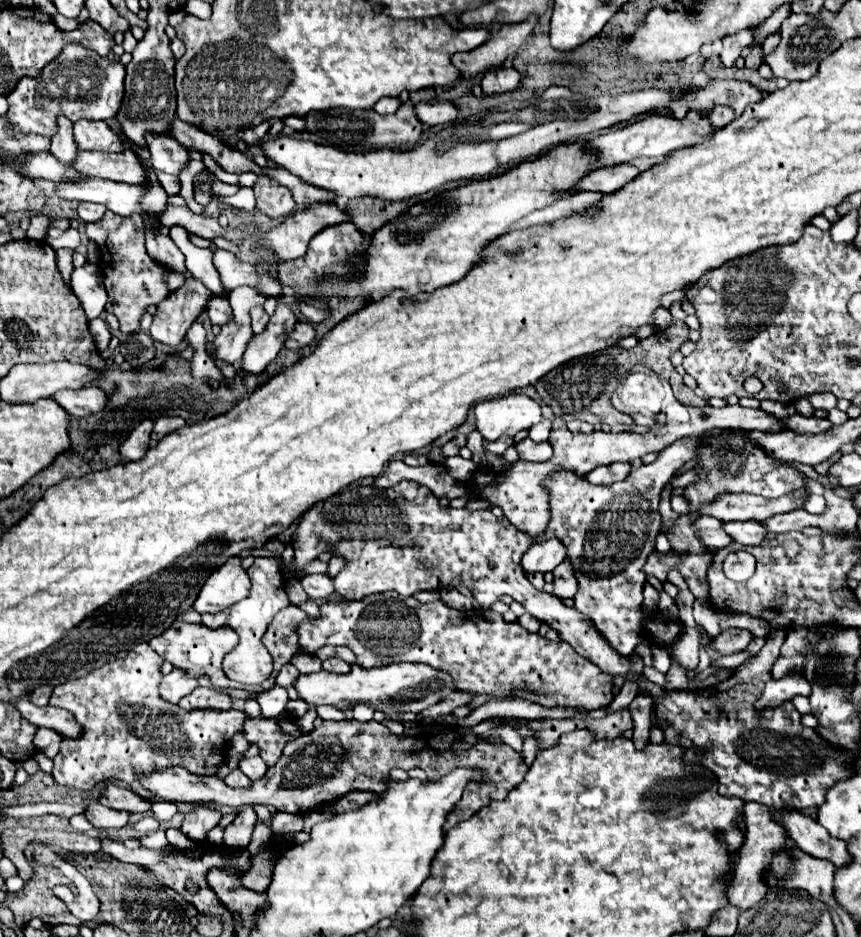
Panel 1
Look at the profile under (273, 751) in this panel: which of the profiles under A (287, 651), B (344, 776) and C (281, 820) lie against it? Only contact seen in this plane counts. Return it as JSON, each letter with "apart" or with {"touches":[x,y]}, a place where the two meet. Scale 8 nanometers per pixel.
{"A":"apart","B":{"touches":[284,748]},"C":"apart"}

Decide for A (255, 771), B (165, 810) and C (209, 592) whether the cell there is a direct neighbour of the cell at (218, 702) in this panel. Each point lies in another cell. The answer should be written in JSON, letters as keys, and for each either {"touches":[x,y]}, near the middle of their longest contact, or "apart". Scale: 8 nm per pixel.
{"A":"apart","B":"apart","C":"apart"}

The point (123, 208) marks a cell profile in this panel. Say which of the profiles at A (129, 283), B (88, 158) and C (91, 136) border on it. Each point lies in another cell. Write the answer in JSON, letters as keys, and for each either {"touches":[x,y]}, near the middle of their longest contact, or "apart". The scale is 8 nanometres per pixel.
{"A":{"touches":[124,215]},"B":{"touches":[114,181]},"C":"apart"}

